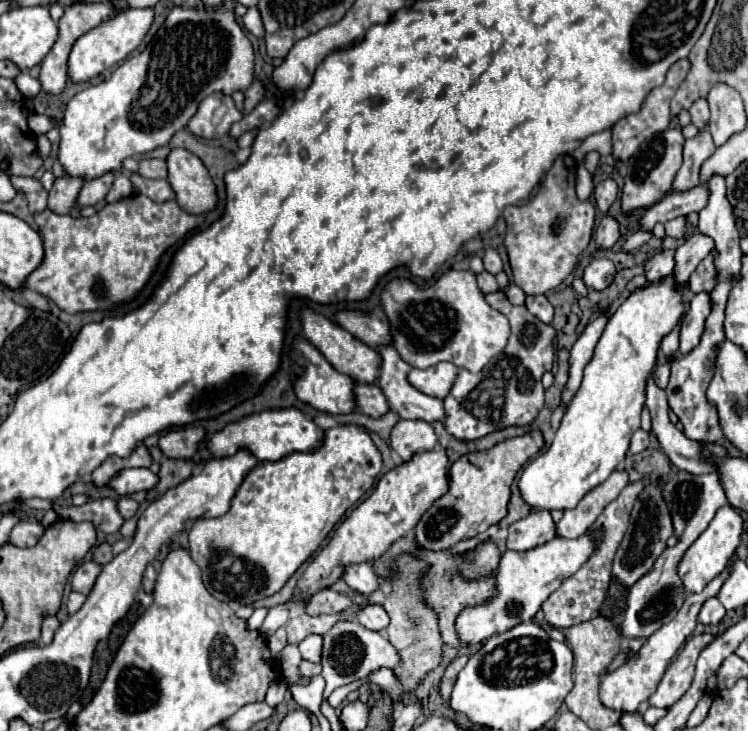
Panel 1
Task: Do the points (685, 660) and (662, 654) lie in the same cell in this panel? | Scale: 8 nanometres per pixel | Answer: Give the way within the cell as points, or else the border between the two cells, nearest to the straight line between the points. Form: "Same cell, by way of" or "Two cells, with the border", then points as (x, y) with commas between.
Two cells, with the border (647, 705), (648, 699), (658, 688), (668, 665), (679, 653), (684, 643), (695, 633)

